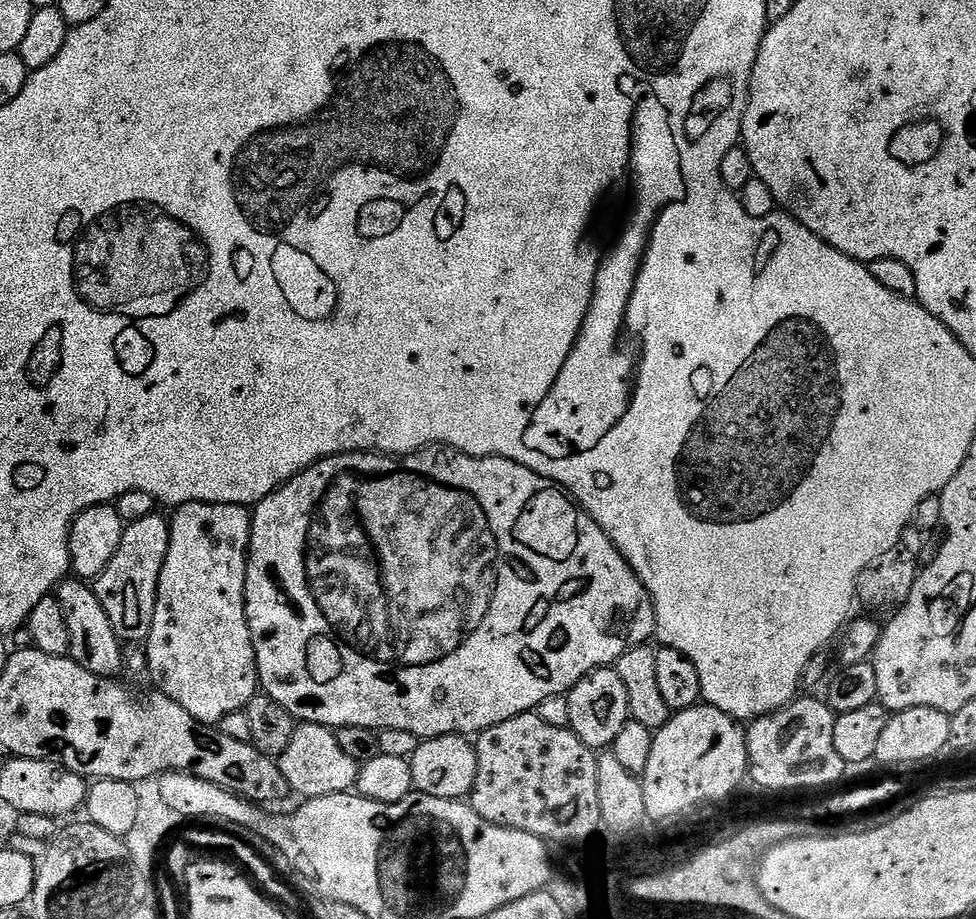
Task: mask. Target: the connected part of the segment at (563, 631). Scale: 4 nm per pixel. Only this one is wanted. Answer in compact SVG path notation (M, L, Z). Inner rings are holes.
M433 446L423 448L420 452L412 452L409 456L394 457L385 456L379 452L347 452L337 456L327 456L319 460L306 470L302 470L297 476L288 480L276 491L260 501L251 509L252 514L252 537L248 547L248 569L246 570L246 586L244 587L244 609L252 635L252 645L256 655L256 674L259 687L263 695L274 698L297 721L305 724L325 724L333 730L346 726L366 726L367 728L389 728L390 730L407 730L420 740L433 740L439 736L467 736L475 737L485 732L490 726L498 722L506 722L523 712L536 710L540 703L555 695L563 696L572 691L572 688L582 678L586 678L595 668L606 668L615 665L626 650L636 648L639 644L648 644L656 634L656 615L652 605L652 595L646 590L646 586L636 577L634 570L622 558L622 554L610 542L610 538L563 488L552 483L551 480L534 474L526 466L518 462L510 462L501 456L468 456L465 452L456 452L452 448Z

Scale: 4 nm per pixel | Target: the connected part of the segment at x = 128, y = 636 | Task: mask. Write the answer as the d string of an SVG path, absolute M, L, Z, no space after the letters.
M160 515L138 518L138 522L127 525L114 558L110 558L110 566L106 566L106 570L102 570L102 574L94 581L98 602L102 602L102 610L106 610L110 626L124 642L147 641L150 626L154 622L158 582L166 562L166 550L170 550L172 529L169 517Z

